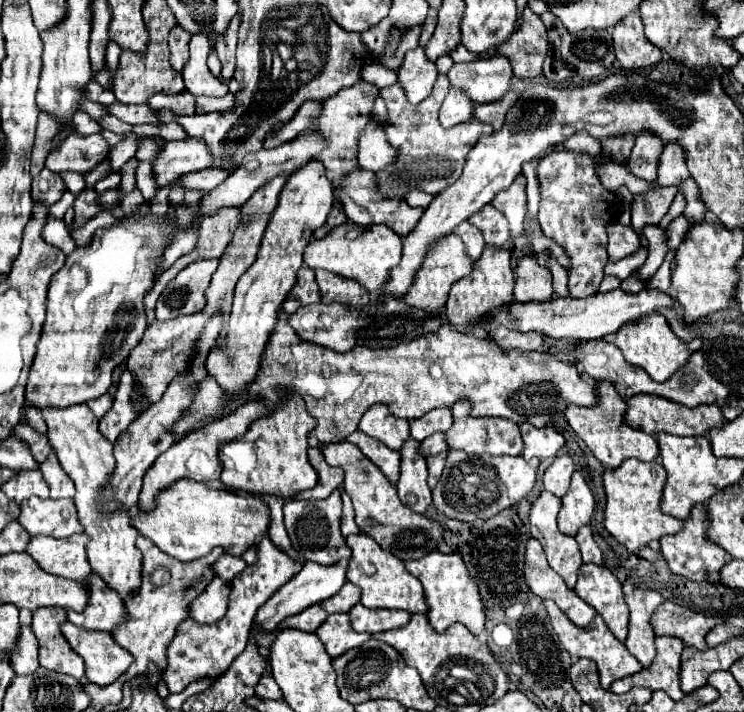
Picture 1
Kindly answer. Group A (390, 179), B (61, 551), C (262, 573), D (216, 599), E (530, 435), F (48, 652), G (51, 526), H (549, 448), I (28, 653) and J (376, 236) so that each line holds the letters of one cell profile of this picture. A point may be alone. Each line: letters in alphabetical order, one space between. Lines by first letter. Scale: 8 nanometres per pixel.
A
B
C
D
E H
F
G
I
J

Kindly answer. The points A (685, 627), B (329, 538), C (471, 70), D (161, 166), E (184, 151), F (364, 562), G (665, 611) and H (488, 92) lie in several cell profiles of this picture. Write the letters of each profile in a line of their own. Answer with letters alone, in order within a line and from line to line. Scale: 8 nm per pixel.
A G
B
C H
D E
F

